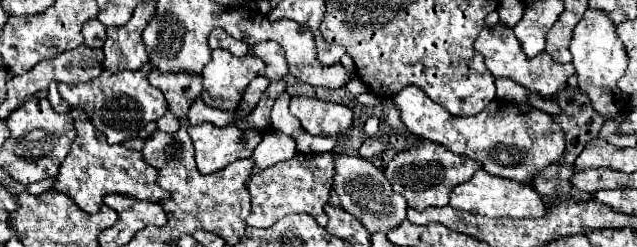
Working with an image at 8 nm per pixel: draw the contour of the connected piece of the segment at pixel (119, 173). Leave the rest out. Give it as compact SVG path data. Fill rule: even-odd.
M71 109L71 117L75 121L75 131L77 137L71 145L71 151L63 165L59 167L55 191L67 193L83 211L87 213L97 213L103 205L103 197L109 193L117 195L127 195L135 197L137 201L151 201L151 203L161 203L169 197L165 189L159 187L157 183L157 169L147 165L141 159L139 151L129 151L123 145L109 145L103 133L99 133L91 121L79 119L81 109Z

